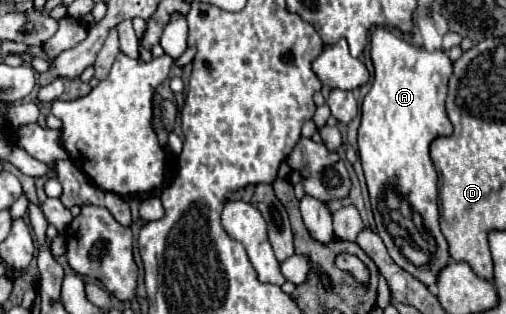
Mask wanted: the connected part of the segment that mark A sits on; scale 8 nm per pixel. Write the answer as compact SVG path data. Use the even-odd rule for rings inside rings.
M377 28L371 34L371 58L375 66L375 78L361 106L359 126L359 158L363 164L371 208L375 216L377 234L383 238L391 258L397 266L423 282L427 288L437 284L439 272L449 264L449 244L439 228L439 204L437 204L437 172L431 162L429 146L439 136L449 136L453 126L445 114L447 80L451 76L451 60L445 52L427 52L415 48L397 38L387 28Z

